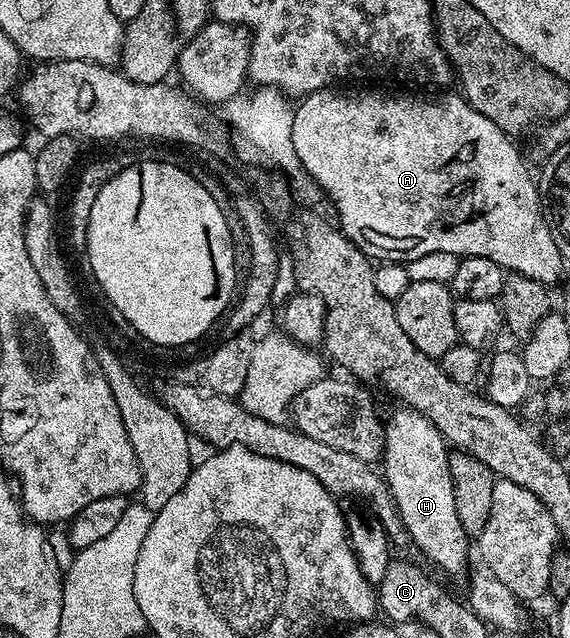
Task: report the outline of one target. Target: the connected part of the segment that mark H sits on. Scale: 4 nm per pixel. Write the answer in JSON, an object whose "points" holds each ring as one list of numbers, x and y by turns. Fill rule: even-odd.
{"points":[[408,408,387,418,387,453,384,477,405,526,408,541,413,541,435,565,457,574,469,562,470,539,462,533,458,513,453,510,451,472,446,469,447,443,424,416]]}

